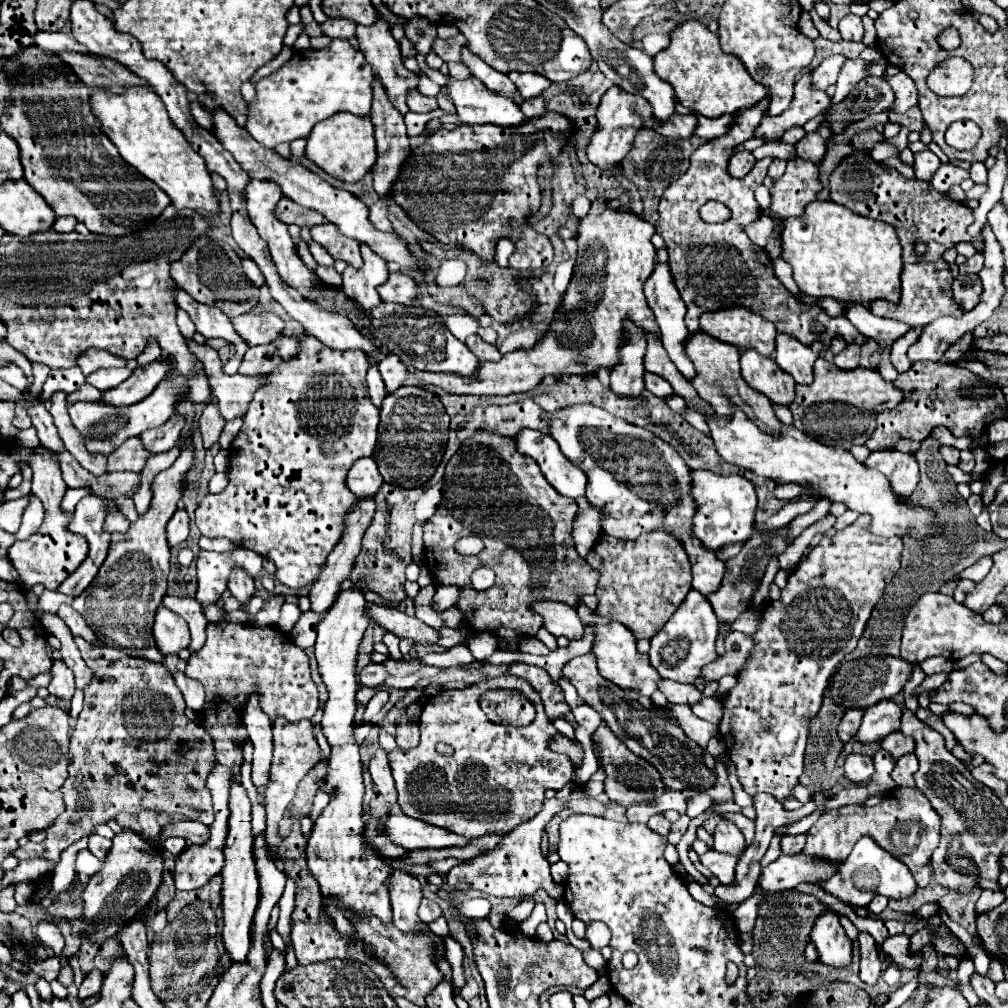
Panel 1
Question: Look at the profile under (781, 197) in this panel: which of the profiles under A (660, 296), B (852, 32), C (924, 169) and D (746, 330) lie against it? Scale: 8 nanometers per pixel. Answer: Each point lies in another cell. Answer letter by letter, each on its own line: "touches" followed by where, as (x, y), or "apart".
A: apart
B: apart
C: apart
D: apart

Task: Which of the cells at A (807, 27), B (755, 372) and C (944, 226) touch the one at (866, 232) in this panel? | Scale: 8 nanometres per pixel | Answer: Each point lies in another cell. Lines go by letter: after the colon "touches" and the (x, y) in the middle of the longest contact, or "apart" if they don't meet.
A: apart
B: apart
C: touches (875, 218)

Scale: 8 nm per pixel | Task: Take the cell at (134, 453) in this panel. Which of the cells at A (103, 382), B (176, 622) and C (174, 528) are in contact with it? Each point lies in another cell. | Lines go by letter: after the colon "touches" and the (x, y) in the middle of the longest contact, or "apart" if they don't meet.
A: apart
B: apart
C: apart

